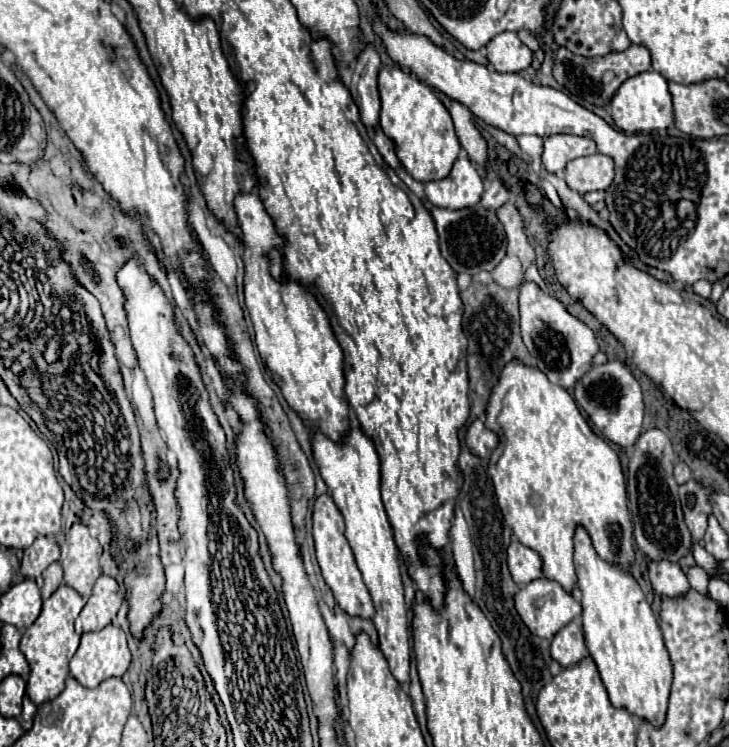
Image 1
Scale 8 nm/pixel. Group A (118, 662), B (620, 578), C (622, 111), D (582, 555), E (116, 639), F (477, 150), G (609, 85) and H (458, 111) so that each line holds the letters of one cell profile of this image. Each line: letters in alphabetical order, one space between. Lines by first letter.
A E
B D
C
F H
G

